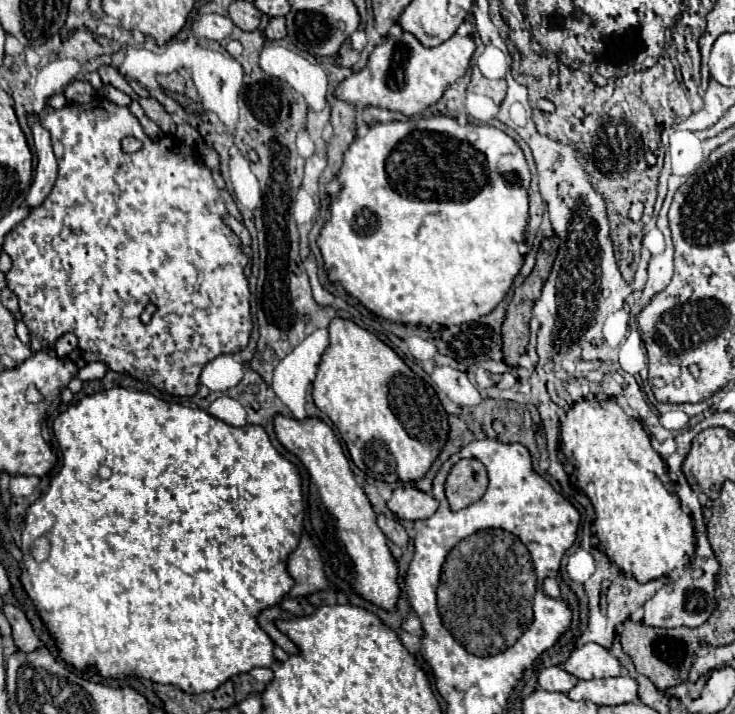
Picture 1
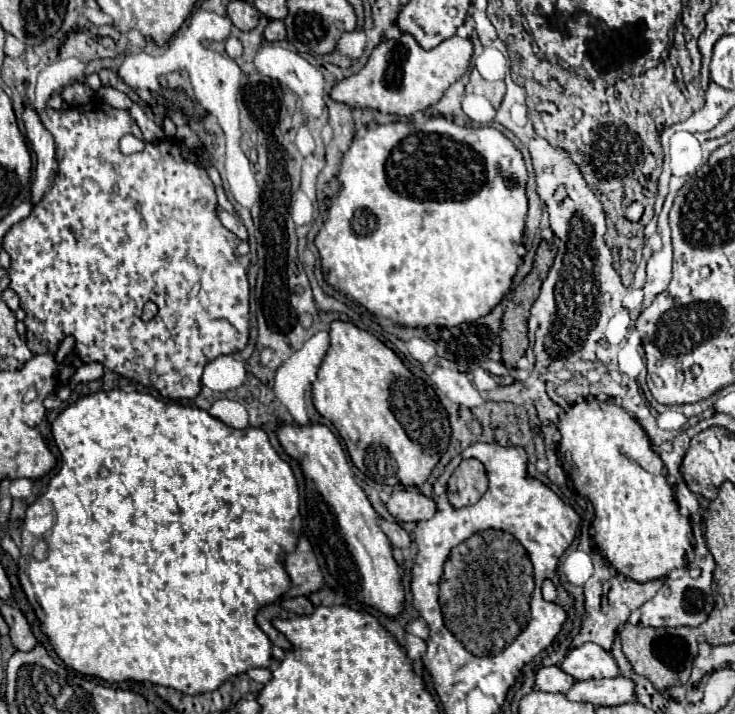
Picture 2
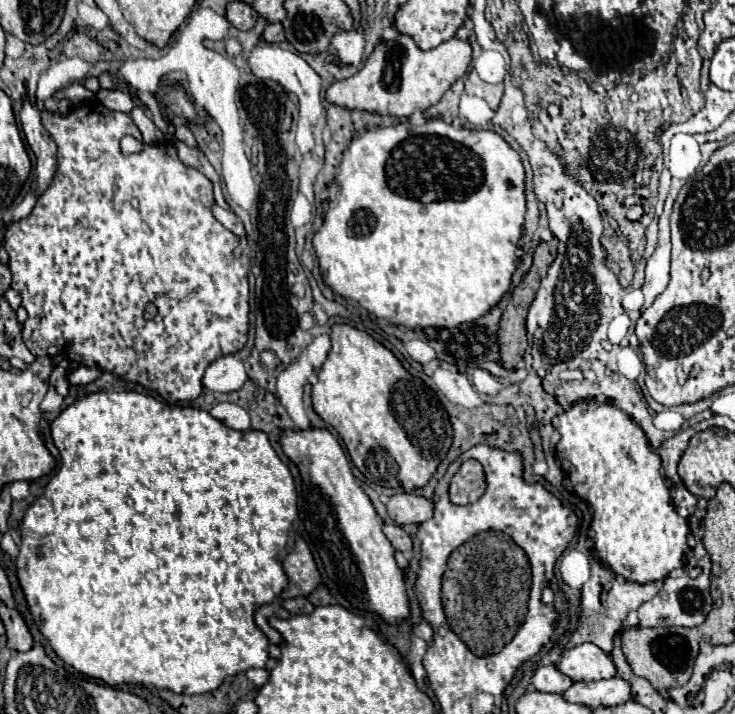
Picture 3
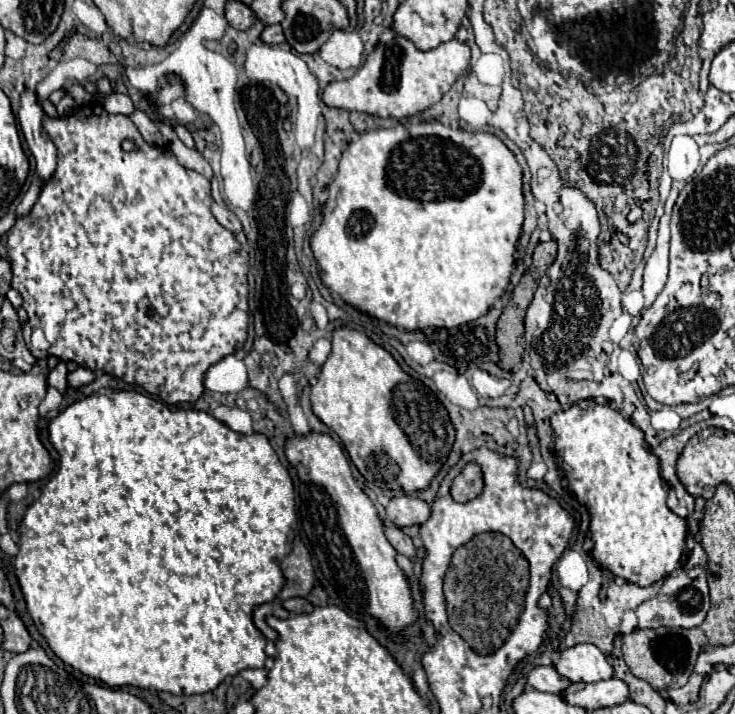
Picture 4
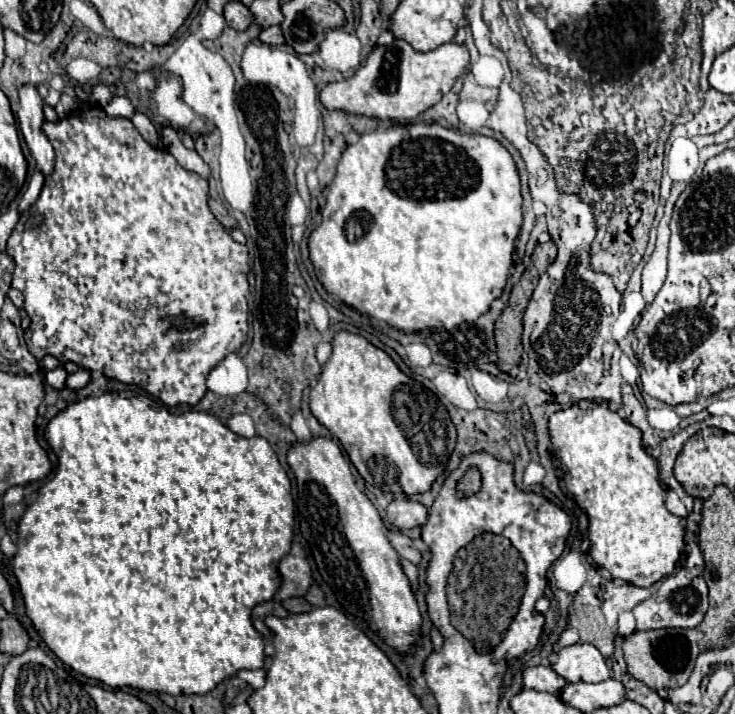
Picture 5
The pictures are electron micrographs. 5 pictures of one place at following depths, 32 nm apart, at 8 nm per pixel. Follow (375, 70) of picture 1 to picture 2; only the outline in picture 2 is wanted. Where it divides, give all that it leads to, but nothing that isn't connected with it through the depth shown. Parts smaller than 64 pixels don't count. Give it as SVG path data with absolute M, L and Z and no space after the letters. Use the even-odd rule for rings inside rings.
M402 34L398 40L384 40L374 48L366 66L342 82L334 84L328 92L334 102L350 108L372 108L384 114L396 114L410 118L414 112L424 112L436 104L442 94L468 70L472 58L472 42L468 38L452 36L432 50L422 50L410 34Z

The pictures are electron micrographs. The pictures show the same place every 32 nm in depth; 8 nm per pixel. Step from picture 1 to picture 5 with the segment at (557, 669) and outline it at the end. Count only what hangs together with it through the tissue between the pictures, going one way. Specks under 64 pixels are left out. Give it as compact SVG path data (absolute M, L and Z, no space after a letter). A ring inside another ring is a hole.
M550 666L526 668L522 672L522 680L524 680L524 688L534 688L550 694L558 694L566 686L566 680L562 680L562 676L558 676Z

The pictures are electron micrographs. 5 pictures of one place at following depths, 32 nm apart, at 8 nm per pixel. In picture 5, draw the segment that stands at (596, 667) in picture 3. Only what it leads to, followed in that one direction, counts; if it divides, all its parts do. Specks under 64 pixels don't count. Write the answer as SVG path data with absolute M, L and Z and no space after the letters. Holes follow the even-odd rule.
M592 644L566 646L556 654L552 668L566 682L602 682L610 678L604 656Z

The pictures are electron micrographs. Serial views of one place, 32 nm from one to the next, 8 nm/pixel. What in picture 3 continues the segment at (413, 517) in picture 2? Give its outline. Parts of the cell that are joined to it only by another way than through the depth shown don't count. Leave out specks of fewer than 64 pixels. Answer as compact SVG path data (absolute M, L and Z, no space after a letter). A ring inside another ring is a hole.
M406 492L396 494L390 498L386 508L388 508L388 516L398 526L422 524L428 518L432 518L432 502L426 498L420 498L416 494L406 494Z

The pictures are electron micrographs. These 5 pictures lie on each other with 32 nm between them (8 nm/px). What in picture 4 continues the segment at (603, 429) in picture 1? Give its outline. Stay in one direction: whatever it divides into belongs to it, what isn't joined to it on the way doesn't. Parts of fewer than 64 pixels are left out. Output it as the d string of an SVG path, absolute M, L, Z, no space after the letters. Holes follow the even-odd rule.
M584 400L582 404L572 404L568 410L562 410L558 414L554 414L550 418L550 426L552 426L552 432L556 436L556 442L554 446L562 446L562 462L568 466L568 472L566 472L566 480L568 480L568 488L574 492L576 500L580 504L584 504L590 512L590 532L592 532L592 542L594 542L594 548L592 548L592 558L606 570L610 570L614 576L618 578L624 578L626 582L632 582L632 584L638 584L638 586L650 586L658 580L664 580L672 570L676 570L680 566L680 556L686 548L686 520L676 516L674 512L668 510L666 506L666 496L668 496L668 490L666 490L666 484L664 480L660 478L660 466L658 466L658 458L648 450L646 442L644 442L644 434L640 428L636 428L630 420L626 420L620 412L612 410L610 406L600 406L592 400Z

